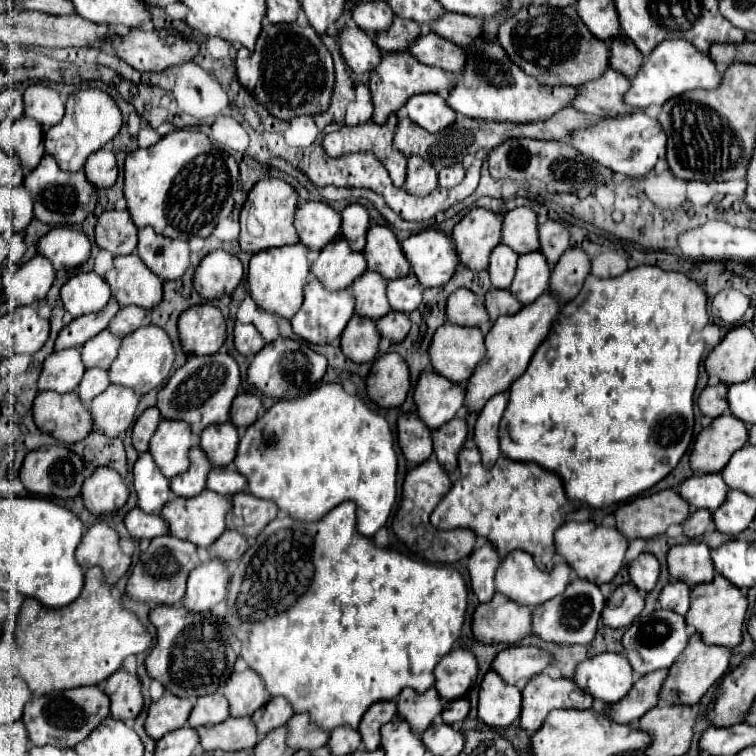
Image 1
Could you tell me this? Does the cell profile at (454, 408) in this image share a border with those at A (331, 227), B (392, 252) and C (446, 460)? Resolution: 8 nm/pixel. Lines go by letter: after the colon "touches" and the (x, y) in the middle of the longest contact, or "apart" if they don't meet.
A: apart
B: apart
C: touches (446, 422)

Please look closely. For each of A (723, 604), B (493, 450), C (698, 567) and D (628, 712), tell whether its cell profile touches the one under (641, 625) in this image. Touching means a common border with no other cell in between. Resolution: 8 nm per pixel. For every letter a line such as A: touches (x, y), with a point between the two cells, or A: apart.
A: touches (686, 622)
B: apart
C: apart
D: touches (652, 671)

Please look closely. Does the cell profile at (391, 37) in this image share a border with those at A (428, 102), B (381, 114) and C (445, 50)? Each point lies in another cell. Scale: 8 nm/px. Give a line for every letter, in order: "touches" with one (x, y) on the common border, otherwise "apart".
A: apart
B: touches (395, 50)
C: touches (414, 39)

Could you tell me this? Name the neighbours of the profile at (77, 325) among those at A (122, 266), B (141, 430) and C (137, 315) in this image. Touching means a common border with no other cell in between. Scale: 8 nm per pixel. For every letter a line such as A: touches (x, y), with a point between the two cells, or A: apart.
A: touches (117, 300)
B: apart
C: touches (114, 316)

